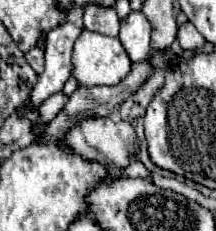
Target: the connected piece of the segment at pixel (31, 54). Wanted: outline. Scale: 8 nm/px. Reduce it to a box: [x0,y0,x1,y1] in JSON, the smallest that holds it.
[25,48,43,74]

